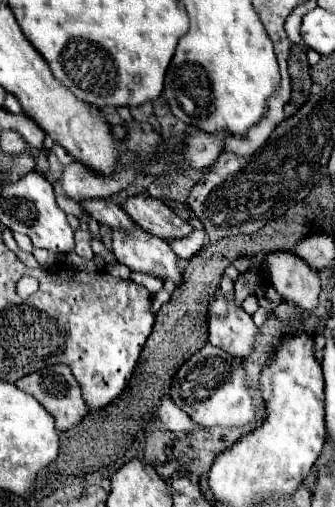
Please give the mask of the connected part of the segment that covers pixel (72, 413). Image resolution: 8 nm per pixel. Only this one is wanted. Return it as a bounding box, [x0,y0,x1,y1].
[16,364,88,432]

